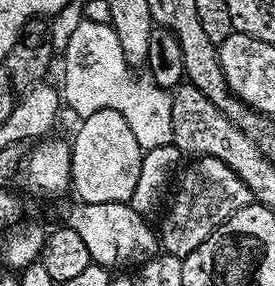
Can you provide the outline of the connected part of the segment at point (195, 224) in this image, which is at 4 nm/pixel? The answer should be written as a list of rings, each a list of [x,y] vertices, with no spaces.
[[[212,157],[194,158],[189,163],[178,178],[167,216],[157,227],[160,248],[181,259],[195,251],[225,219],[254,202],[248,185],[227,163]]]

